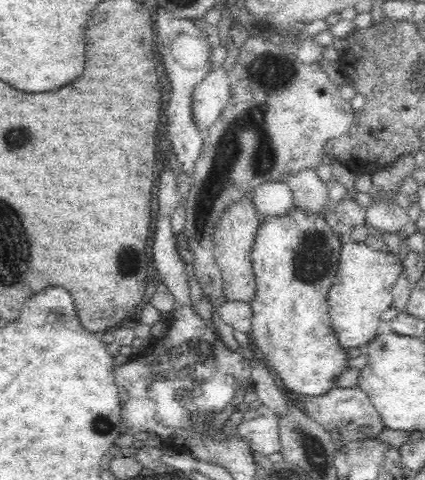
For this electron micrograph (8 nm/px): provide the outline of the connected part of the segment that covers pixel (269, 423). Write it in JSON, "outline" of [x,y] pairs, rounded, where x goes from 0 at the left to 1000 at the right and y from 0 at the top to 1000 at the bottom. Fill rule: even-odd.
{"outline":[[[642,863],[609,865],[593,875],[569,877],[555,888],[555,900],[591,915],[593,942],[612,942],[621,950],[659,942],[649,869]]]}

